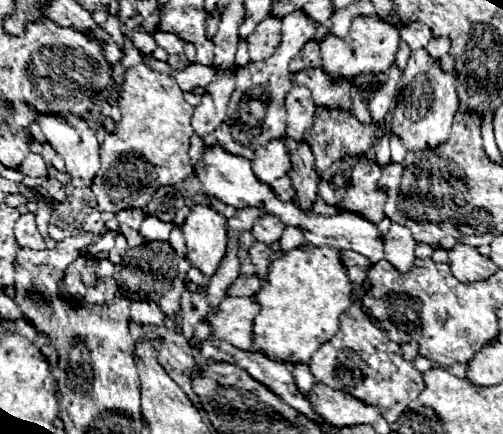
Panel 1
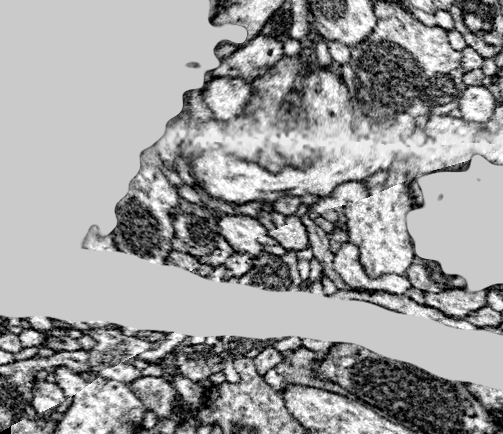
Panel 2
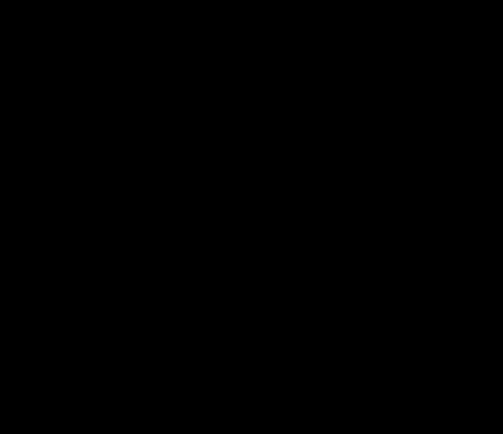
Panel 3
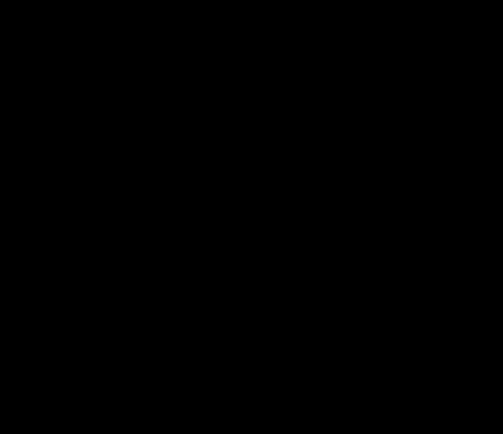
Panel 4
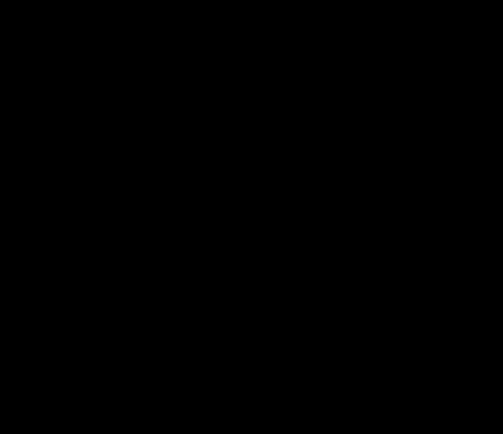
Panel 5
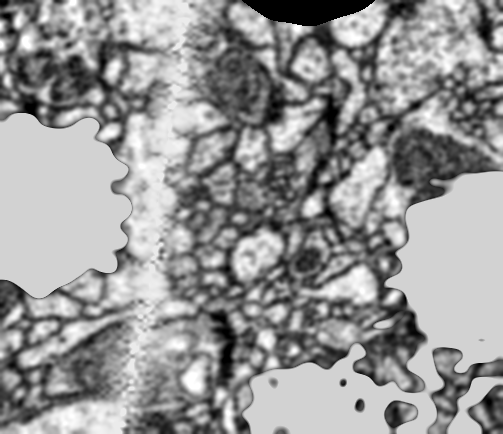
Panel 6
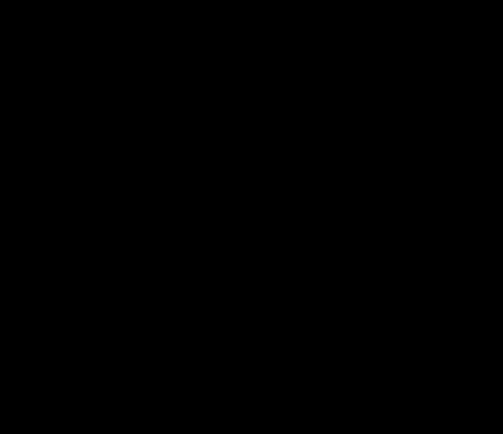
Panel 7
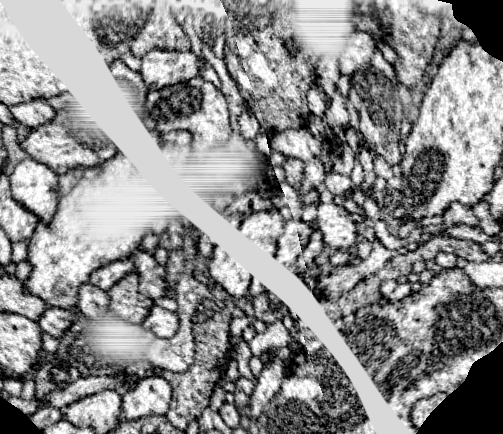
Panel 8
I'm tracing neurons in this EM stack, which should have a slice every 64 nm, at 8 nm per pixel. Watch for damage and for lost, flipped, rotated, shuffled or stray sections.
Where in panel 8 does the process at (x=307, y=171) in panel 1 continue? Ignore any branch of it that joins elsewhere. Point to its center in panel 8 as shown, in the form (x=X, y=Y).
(x=131, y=305)

